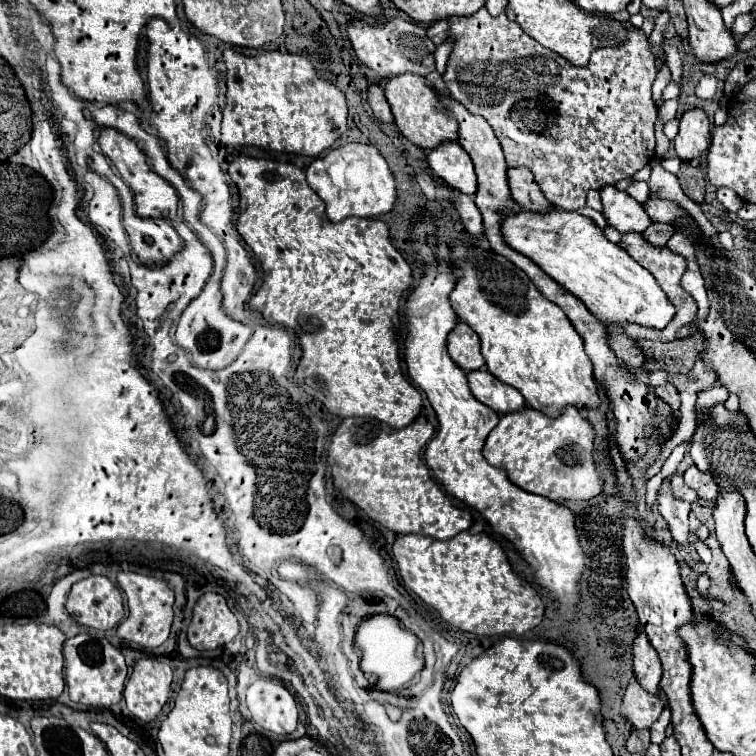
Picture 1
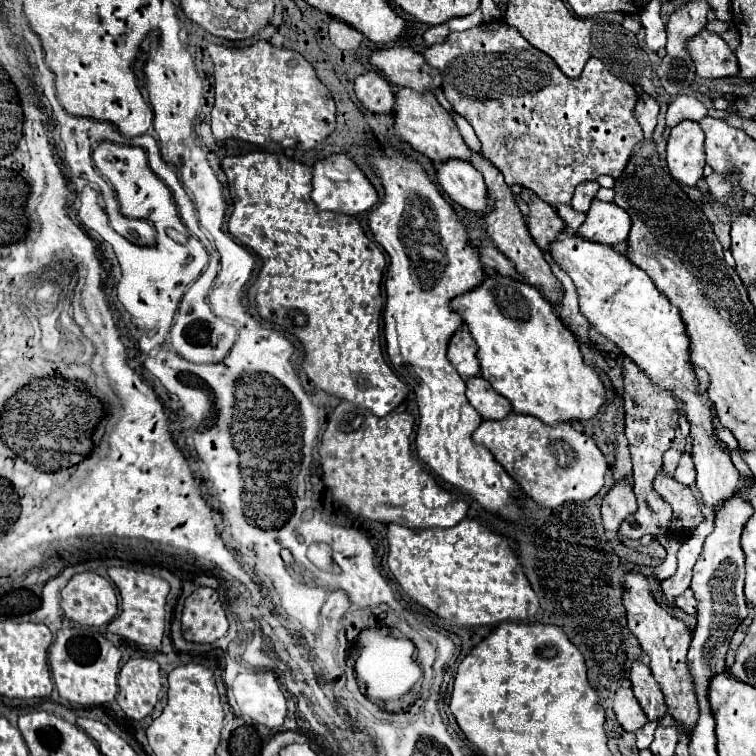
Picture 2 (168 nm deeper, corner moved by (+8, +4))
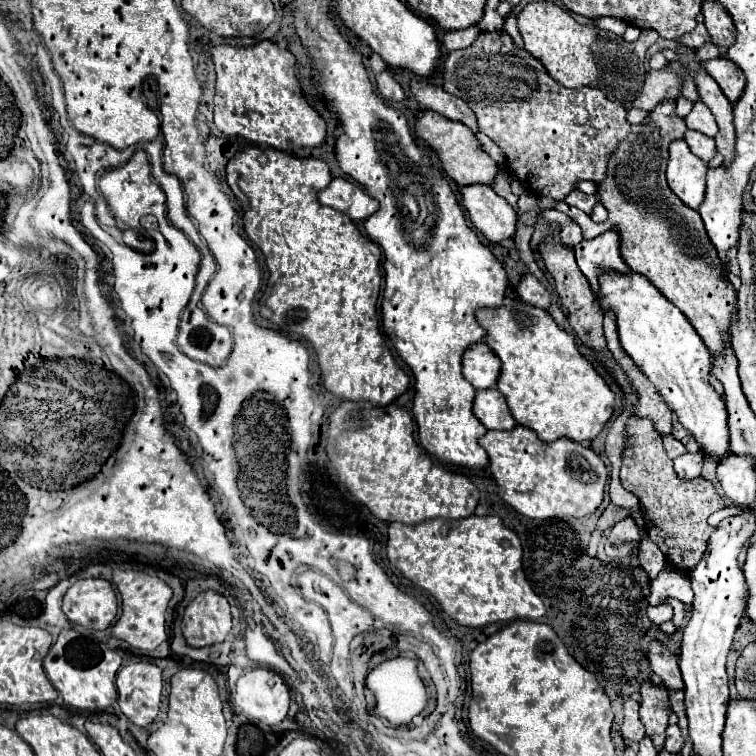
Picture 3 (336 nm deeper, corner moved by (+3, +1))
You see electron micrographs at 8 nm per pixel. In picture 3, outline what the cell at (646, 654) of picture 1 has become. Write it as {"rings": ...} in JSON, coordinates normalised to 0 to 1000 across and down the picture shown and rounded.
{"rings":[[[860,899],[849,902],[847,910],[847,952],[854,960],[854,974],[860,974],[870,992],[876,992],[884,950],[889,944],[884,913],[876,905],[865,905]]]}

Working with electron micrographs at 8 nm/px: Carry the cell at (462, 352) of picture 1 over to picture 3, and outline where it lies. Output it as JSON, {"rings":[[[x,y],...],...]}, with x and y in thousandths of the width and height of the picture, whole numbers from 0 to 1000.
{"rings":[[[640,452],[619,458],[611,471],[611,495],[630,516],[651,513],[659,503],[659,489],[661,476]]]}

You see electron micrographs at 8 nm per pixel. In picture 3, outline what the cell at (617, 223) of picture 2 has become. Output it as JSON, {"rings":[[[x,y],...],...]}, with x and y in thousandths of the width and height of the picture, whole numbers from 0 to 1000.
{"rings":[[[815,302],[796,307],[783,317],[770,317],[759,325],[765,354],[778,368],[783,386],[791,386],[791,360],[794,357],[815,357],[831,360],[831,349],[820,336],[820,310]]]}

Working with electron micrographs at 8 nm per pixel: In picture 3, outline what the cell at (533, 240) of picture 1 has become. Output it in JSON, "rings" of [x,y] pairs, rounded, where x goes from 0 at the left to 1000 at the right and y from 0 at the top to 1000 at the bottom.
{"rings":[[[794,360],[791,405],[796,413],[810,410],[815,418],[817,444],[825,466],[839,476],[847,492],[868,511],[878,534],[897,550],[899,561],[918,577],[926,598],[950,611],[966,601],[963,545],[958,526],[937,505],[942,474],[929,447],[918,439],[899,407],[878,394],[862,373],[844,360]]]}

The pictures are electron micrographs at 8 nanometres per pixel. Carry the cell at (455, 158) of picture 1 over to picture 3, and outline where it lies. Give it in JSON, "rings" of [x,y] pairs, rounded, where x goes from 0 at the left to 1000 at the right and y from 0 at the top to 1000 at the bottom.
{"rings":[[[622,243],[608,249],[611,272],[624,296],[648,317],[664,320],[683,307],[683,278],[659,259],[646,243]]]}

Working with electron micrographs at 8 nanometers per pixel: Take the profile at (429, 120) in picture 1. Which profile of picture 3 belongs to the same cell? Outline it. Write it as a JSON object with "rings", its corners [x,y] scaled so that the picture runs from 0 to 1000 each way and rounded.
{"rings":[[[561,146],[558,153],[550,159],[550,183],[558,190],[566,190],[582,209],[587,228],[606,243],[606,246],[616,246],[616,243],[651,243],[651,233],[656,233],[656,222],[659,217],[638,198],[638,193],[632,190],[632,185],[627,183],[627,177],[619,172],[619,167],[614,167],[606,159],[595,159],[590,153],[582,153],[571,146]]]}

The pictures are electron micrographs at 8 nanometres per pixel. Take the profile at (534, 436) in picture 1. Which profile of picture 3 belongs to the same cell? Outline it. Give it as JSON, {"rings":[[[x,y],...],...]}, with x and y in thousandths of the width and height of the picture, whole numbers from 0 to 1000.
{"rings":[[[696,563],[677,569],[646,569],[635,582],[646,598],[648,624],[661,656],[680,675],[698,685],[770,685],[796,667],[802,640],[802,614],[778,590],[754,579],[720,585]]]}

